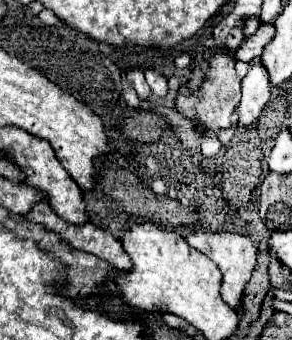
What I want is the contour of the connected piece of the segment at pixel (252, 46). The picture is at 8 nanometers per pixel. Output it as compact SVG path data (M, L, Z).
M265 24L265 26L259 26L259 30L247 38L247 42L243 42L237 52L235 52L235 58L241 60L241 62L253 62L255 58L261 58L261 52L263 52L263 46L273 38L273 26L271 24Z

